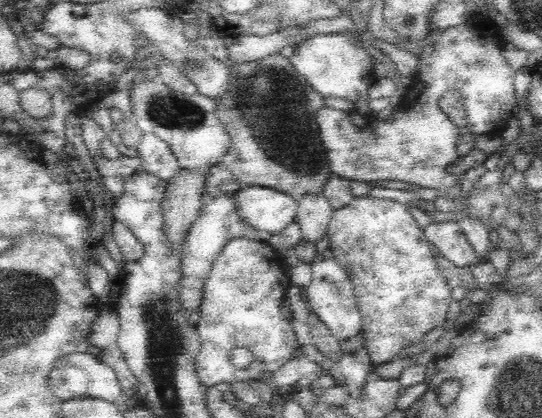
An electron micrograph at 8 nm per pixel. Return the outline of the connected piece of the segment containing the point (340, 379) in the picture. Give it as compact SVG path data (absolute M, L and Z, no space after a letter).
M312 343L302 345L300 347L302 353L322 365L322 375L330 375L336 385L344 385L346 393L350 395L350 399L360 399L364 395L364 387L366 387L366 377L370 373L374 373L374 363L370 361L370 355L366 349L358 349L354 353L344 353L338 361L332 361L328 357L324 357L318 347Z

